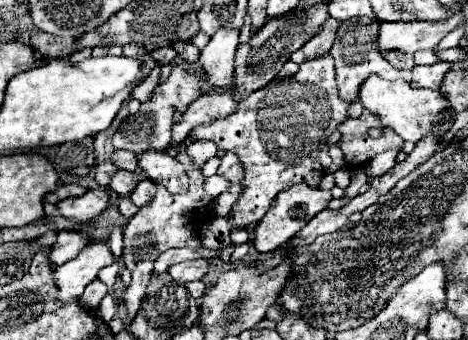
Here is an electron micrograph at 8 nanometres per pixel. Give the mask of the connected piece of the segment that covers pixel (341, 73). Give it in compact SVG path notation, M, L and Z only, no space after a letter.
M350 18L346 22L340 24L338 32L336 32L336 40L334 46L330 50L330 54L334 56L336 62L336 82L338 82L338 90L340 96L348 102L358 98L358 88L360 84L374 72L384 80L396 80L403 78L407 82L412 79L411 70L401 70L392 68L380 54L378 50L378 26L380 22L370 22L370 20L360 20L360 18Z

